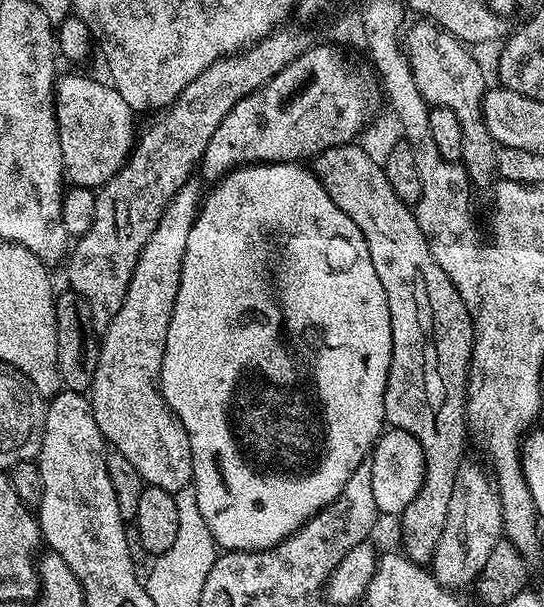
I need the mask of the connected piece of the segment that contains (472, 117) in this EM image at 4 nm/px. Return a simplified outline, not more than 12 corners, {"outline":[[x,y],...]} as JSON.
{"outline":[[430,21],[401,46],[421,97],[461,121],[470,182],[496,178],[489,82],[472,48]]}

